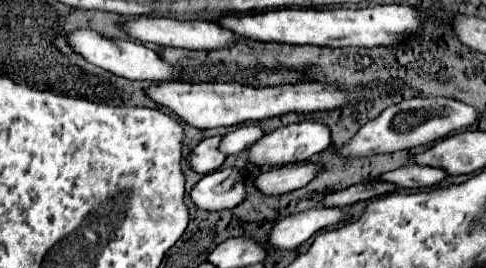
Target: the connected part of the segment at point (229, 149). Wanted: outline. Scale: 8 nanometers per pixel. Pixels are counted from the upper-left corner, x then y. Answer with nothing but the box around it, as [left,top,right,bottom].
[219,123,263,155]

